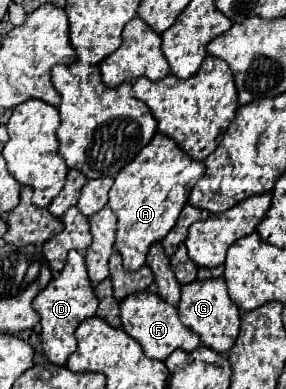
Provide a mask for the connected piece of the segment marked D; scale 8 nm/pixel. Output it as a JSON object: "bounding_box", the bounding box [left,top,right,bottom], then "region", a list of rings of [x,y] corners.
{"bounding_box":[33,250,99,366],"region":[[[71,250],[65,262],[65,268],[33,300],[33,310],[41,316],[41,348],[45,358],[51,364],[65,366],[67,358],[77,348],[75,328],[79,326],[81,320],[95,316],[97,304],[99,302],[93,294],[93,284],[89,282],[89,276],[87,276],[85,260],[77,250]]]}

